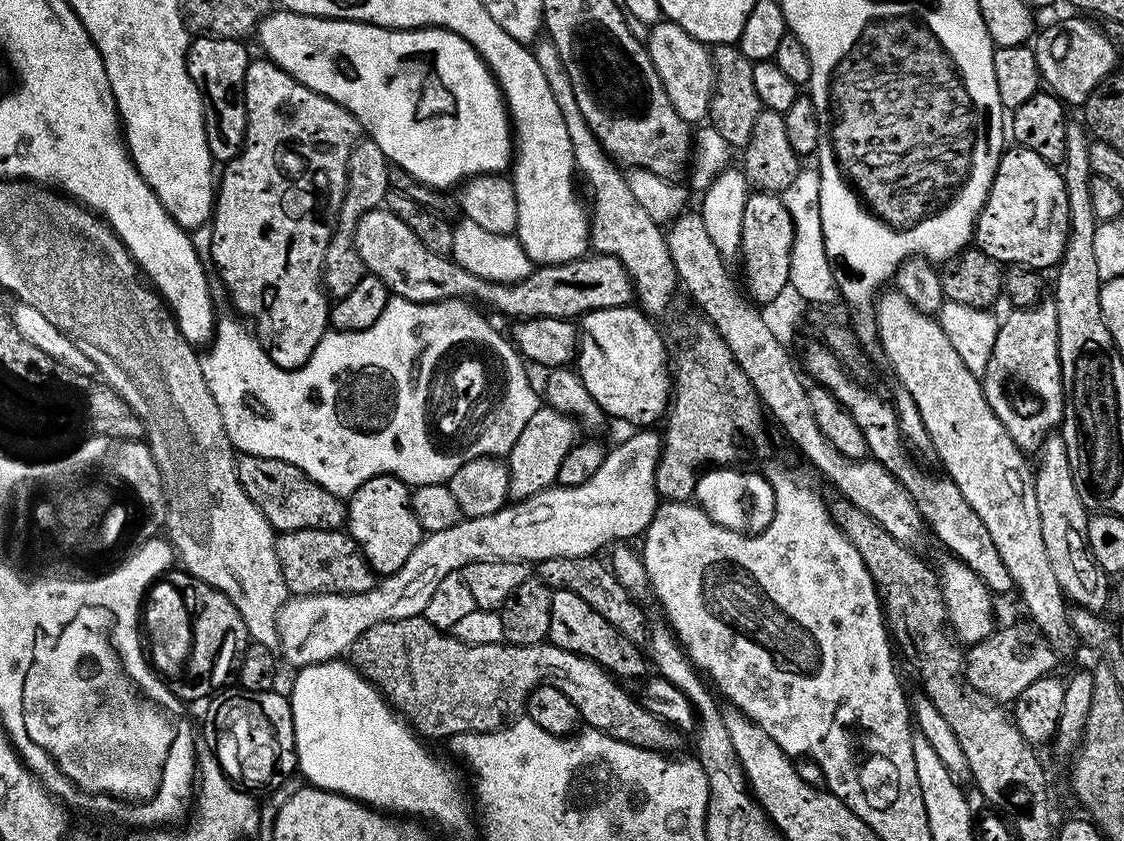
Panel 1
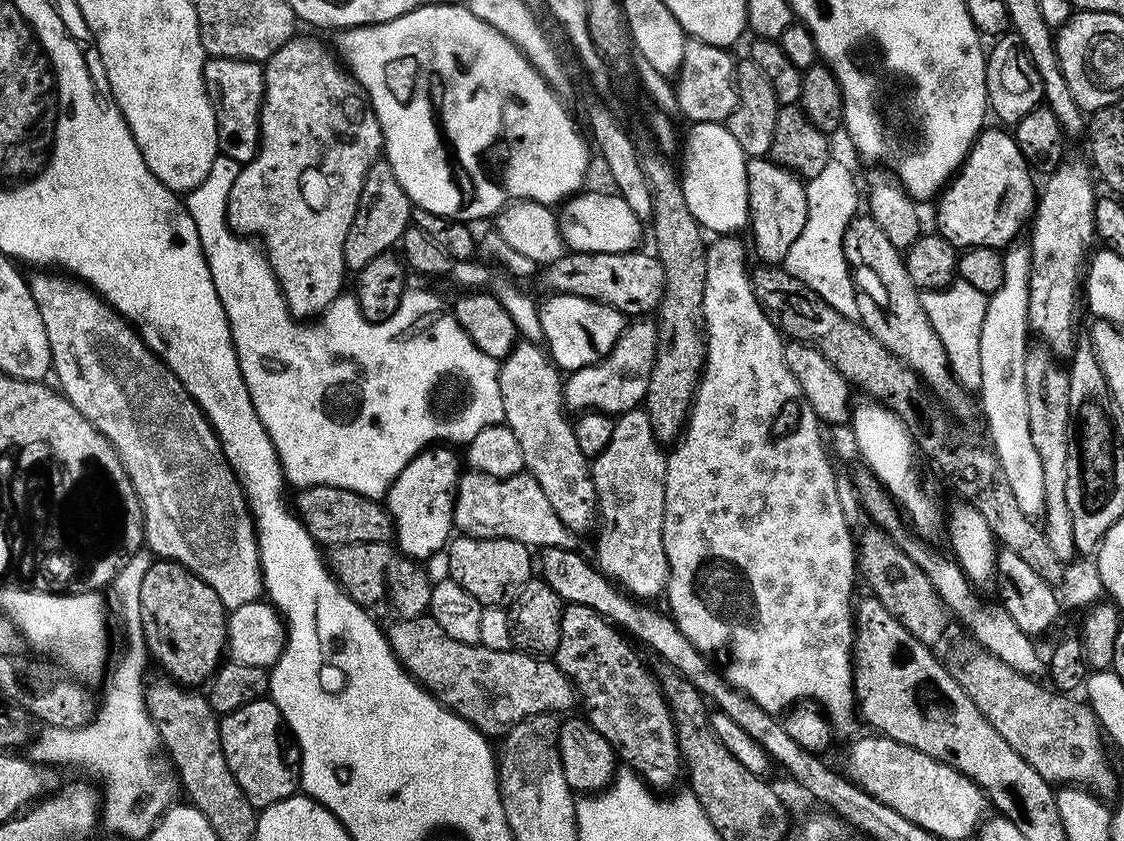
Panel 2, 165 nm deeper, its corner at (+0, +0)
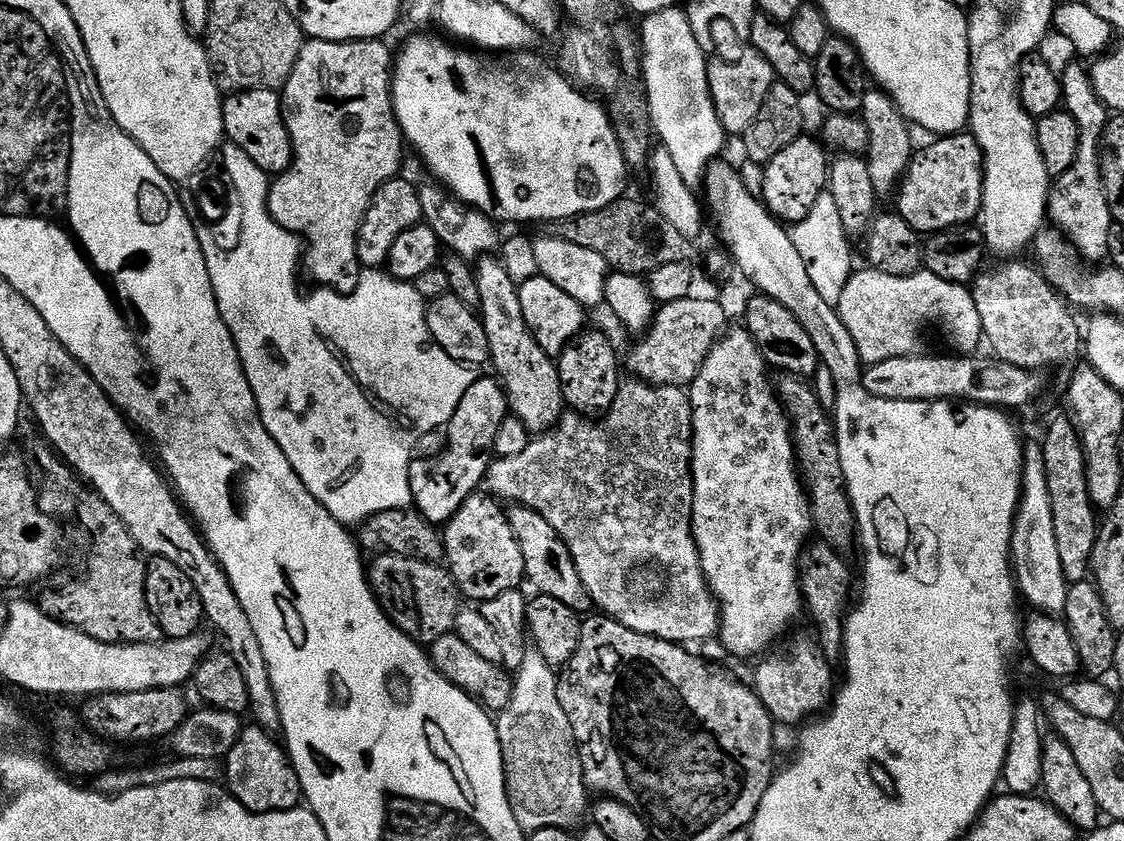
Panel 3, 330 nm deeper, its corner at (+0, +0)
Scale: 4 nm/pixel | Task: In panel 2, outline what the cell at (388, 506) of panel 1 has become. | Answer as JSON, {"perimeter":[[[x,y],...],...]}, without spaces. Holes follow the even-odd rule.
{"perimeter":[[[429,446],[419,452],[398,474],[386,493],[386,509],[395,525],[394,544],[401,552],[417,562],[427,562],[447,549],[454,536],[452,511],[456,501],[456,487],[462,475],[462,456],[452,446]]]}

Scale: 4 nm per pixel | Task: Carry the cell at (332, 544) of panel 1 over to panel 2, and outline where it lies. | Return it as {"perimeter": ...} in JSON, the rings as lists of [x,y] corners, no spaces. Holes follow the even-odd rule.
{"perimeter":[[[391,543],[337,544],[327,553],[326,563],[336,583],[359,605],[379,619],[392,622],[423,615],[432,593],[432,580],[423,565],[410,559]]]}

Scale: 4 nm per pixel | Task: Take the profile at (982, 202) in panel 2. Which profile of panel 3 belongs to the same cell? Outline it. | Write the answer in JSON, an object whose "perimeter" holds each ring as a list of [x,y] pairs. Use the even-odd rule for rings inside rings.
{"perimeter":[[[961,130],[951,134],[940,134],[929,139],[925,148],[917,147],[912,157],[908,159],[908,166],[895,193],[895,211],[907,222],[917,234],[938,232],[941,228],[955,228],[969,223],[968,220],[980,211],[980,200],[984,197],[984,170],[980,147],[971,131]]]}

